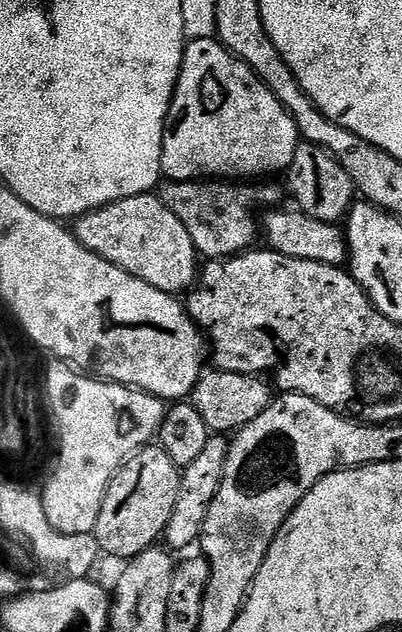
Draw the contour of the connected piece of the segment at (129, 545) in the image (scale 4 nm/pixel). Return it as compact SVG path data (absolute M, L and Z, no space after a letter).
M149 444L137 450L120 467L106 488L94 531L100 549L107 557L109 554L112 558L127 560L161 541L170 524L170 516L174 516L174 504L178 504L181 473L181 467L170 460L159 444Z

